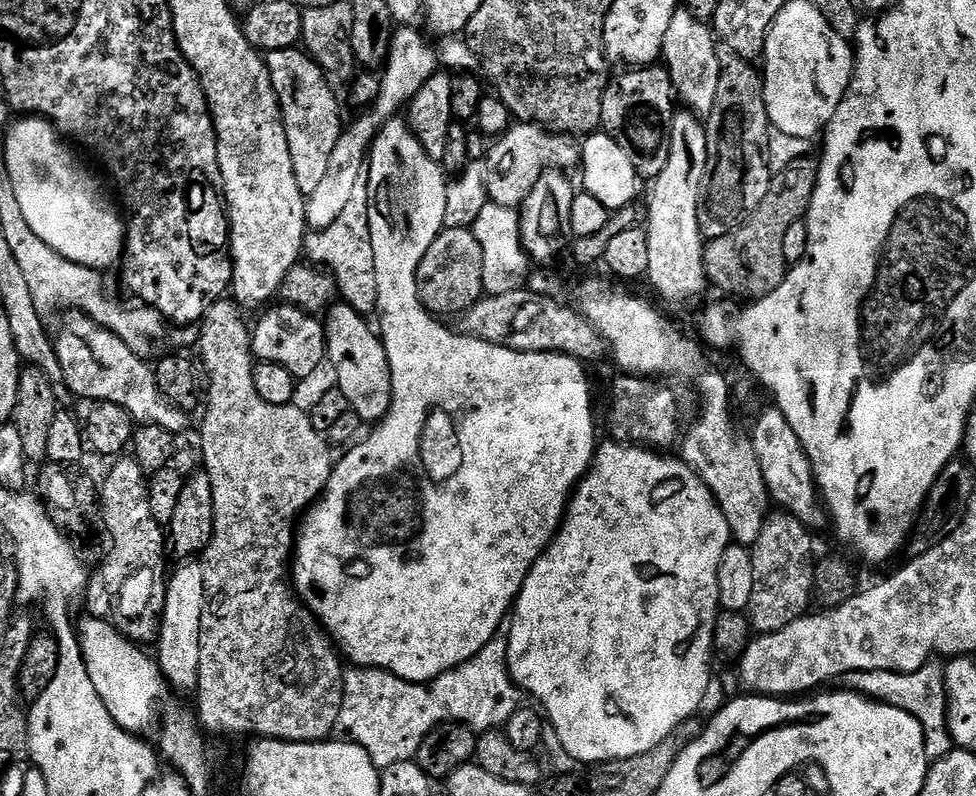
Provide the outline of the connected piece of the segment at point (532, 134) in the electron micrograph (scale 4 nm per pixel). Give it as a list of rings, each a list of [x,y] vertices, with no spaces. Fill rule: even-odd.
[[[513,123],[497,140],[500,141],[487,149],[482,163],[488,199],[498,206],[519,209],[543,172],[569,170],[582,160],[581,149],[573,137],[549,132],[537,124]]]

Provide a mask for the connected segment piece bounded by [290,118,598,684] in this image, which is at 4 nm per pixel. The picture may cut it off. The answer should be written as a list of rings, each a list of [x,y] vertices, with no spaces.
[[[391,119],[377,134],[376,139],[372,142],[371,151],[367,155],[366,177],[369,186],[370,242],[373,243],[373,266],[374,273],[377,275],[377,304],[375,315],[377,317],[380,316],[378,335],[384,342],[384,349],[390,362],[392,401],[390,402],[390,410],[385,414],[384,419],[373,427],[376,429],[369,434],[368,440],[362,441],[361,444],[358,444],[359,442],[353,443],[351,447],[347,449],[349,452],[346,453],[341,460],[339,457],[339,459],[335,461],[332,476],[328,480],[328,484],[325,486],[320,499],[304,513],[302,519],[299,521],[298,527],[294,532],[294,559],[290,564],[290,583],[296,595],[304,601],[306,607],[312,611],[313,616],[319,620],[325,632],[332,637],[332,643],[335,644],[337,649],[342,653],[345,661],[351,662],[357,668],[381,668],[384,672],[392,672],[398,678],[407,680],[410,684],[427,684],[429,680],[438,679],[442,674],[449,672],[451,668],[462,666],[467,660],[474,658],[474,654],[478,654],[478,650],[482,650],[486,647],[491,640],[497,639],[499,632],[496,631],[499,630],[500,623],[502,623],[501,628],[505,623],[512,605],[516,603],[516,595],[522,590],[522,586],[526,582],[526,578],[530,574],[534,562],[539,558],[540,553],[548,549],[549,544],[552,543],[552,539],[556,537],[556,532],[560,528],[560,522],[563,520],[568,507],[568,501],[572,499],[572,494],[576,490],[576,485],[580,483],[580,479],[588,473],[588,468],[592,464],[592,457],[595,456],[598,447],[596,424],[592,421],[592,388],[588,385],[587,374],[584,373],[585,365],[581,363],[581,361],[575,360],[573,356],[563,356],[560,352],[519,352],[518,350],[503,348],[502,346],[494,346],[490,342],[479,340],[473,336],[465,336],[464,333],[459,330],[453,330],[453,332],[451,332],[450,329],[443,328],[443,326],[440,325],[443,323],[422,306],[422,302],[418,298],[416,275],[418,274],[418,266],[422,262],[422,258],[426,258],[426,250],[430,250],[430,242],[434,242],[434,238],[438,238],[438,234],[443,232],[446,227],[444,219],[446,218],[446,198],[448,197],[448,185],[450,180],[443,167],[441,167],[437,161],[432,160],[430,154],[426,154],[426,150],[418,142],[418,138],[415,134],[412,133],[411,127],[409,127],[403,119]]]

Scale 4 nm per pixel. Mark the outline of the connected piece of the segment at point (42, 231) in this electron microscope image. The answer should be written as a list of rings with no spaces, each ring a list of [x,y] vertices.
[[[20,118],[11,125],[2,140],[2,151],[6,154],[6,170],[14,186],[14,198],[22,209],[26,226],[46,242],[62,258],[86,268],[105,270],[121,263],[126,251],[126,224],[121,213],[104,197],[100,184],[76,161],[76,156],[67,148],[59,132],[43,118]]]

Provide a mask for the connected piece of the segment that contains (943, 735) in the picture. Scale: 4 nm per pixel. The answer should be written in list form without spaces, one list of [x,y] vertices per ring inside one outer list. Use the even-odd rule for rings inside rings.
[[[929,662],[923,664],[917,672],[852,672],[847,676],[846,684],[851,691],[858,692],[869,700],[878,700],[898,710],[906,710],[906,714],[910,714],[924,727],[926,754],[929,761],[935,762],[954,751],[952,731],[948,729],[948,695],[944,690],[944,670],[943,663]]]

